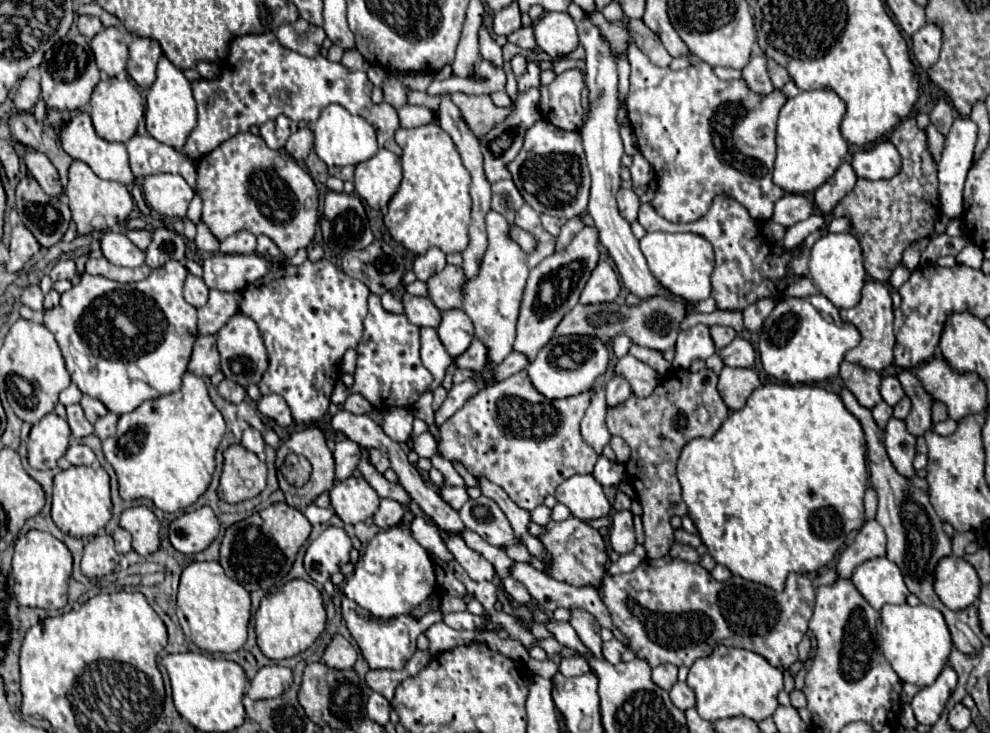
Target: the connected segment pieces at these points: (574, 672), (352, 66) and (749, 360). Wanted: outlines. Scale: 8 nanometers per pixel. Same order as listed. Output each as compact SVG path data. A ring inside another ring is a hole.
M574 656L574 658L564 658L560 662L560 674L564 674L566 678L572 678L572 676L580 676L580 674L586 674L590 670L588 662L582 658L582 656Z
M348 50L344 52L344 58L342 58L342 64L344 68L348 68L350 72L368 72L370 64L364 60L364 56L358 52L358 50Z
M736 338L732 344L724 346L722 350L718 350L724 364L726 366L740 366L740 368L754 368L754 360L756 360L756 352L754 352L754 346L744 340L744 338Z

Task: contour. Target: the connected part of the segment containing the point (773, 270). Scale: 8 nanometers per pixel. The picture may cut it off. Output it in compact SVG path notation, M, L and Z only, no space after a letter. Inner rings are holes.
M716 196L716 200L712 200L710 210L700 220L690 224L672 224L664 218L658 218L650 204L642 204L638 212L638 222L644 226L646 232L694 232L710 240L716 254L716 270L712 274L712 296L718 308L744 310L748 304L754 304L760 298L780 300L784 288L798 280L796 276L786 274L786 262L790 260L790 252L782 256L774 254L772 258L770 242L766 242L758 226L754 226L754 220L748 216L748 210L730 196Z

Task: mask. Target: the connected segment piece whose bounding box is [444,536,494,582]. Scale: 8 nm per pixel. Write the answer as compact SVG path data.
M460 536L448 538L444 540L448 550L454 554L454 558L458 560L458 564L468 572L468 576L472 580L494 580L494 568L488 560L484 560L484 556L480 556L476 550L468 548L464 544L464 540L460 540Z

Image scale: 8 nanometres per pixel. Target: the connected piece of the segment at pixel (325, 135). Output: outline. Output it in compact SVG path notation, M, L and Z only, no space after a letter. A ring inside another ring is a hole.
M330 104L322 110L314 126L314 150L328 166L356 166L364 160L370 160L378 152L374 128L358 114L350 114L340 104Z

